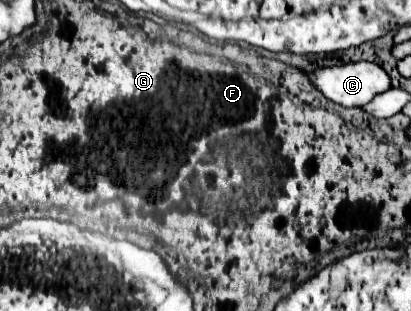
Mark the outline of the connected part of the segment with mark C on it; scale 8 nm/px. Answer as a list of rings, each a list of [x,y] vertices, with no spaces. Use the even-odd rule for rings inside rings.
[[[368,61],[316,69],[310,77],[330,101],[342,107],[364,107],[372,97],[392,87],[388,73]]]

